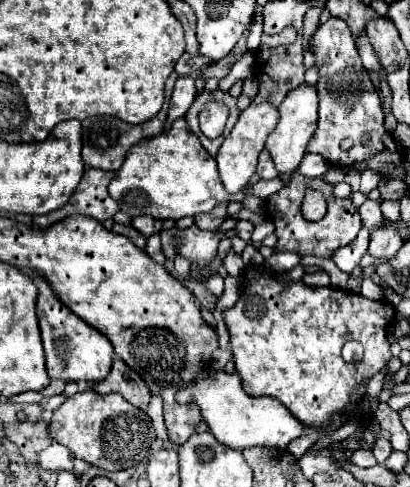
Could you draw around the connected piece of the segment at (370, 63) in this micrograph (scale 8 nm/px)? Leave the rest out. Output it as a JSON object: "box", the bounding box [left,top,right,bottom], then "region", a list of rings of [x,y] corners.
{"box":[356,33,382,75],"region":[[[366,33],[360,35],[360,41],[356,41],[356,45],[358,45],[358,51],[360,51],[360,57],[362,57],[364,67],[366,67],[370,73],[380,75],[380,73],[382,73],[382,65],[380,65],[380,59],[378,59],[376,51],[372,49],[372,45],[370,45],[370,41],[368,41],[368,37],[366,37]]]}

